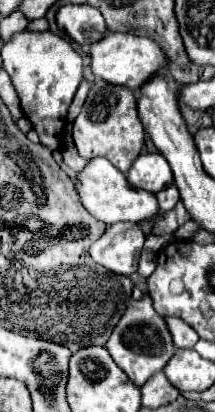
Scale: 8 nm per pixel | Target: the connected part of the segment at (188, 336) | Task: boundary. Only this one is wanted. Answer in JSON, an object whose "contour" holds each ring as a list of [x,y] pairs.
{"contour":[[[167,318],[167,324],[169,324],[169,330],[171,330],[171,336],[173,336],[173,342],[177,348],[193,348],[199,340],[197,332],[193,332],[193,328],[189,328],[189,324],[185,324],[183,320],[177,320],[177,318]]]}

